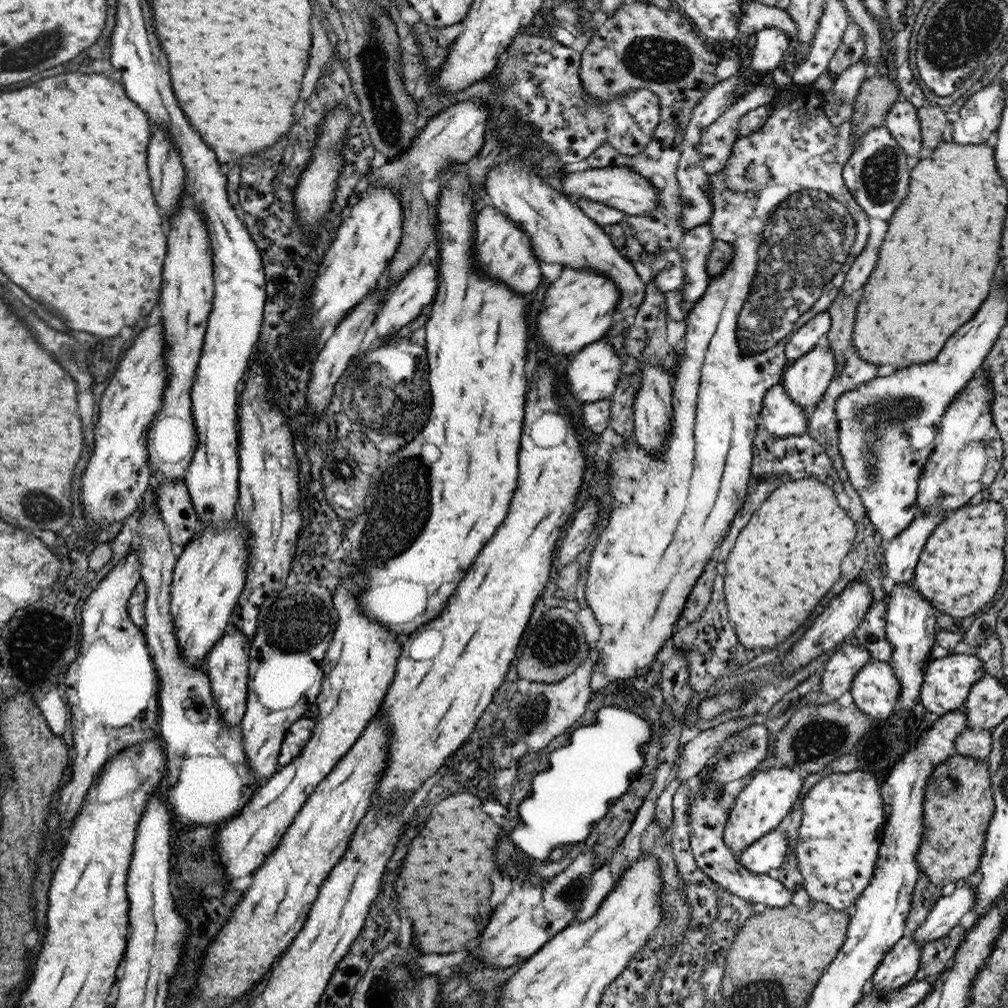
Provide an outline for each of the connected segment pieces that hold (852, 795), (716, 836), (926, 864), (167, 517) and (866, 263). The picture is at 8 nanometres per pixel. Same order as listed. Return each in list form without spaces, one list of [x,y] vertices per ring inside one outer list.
[[[868,772],[823,777],[804,798],[796,852],[805,890],[814,902],[844,911],[870,884],[884,837],[884,806],[876,778]]]
[[[706,766],[697,775],[692,783],[694,800],[690,804],[689,823],[691,826],[690,845],[698,868],[709,876],[724,890],[748,900],[750,904],[762,903],[766,907],[784,908],[792,904],[792,891],[788,890],[773,874],[756,874],[741,865],[738,854],[734,854],[726,844],[724,844],[723,833],[728,820],[729,810],[722,808],[722,792],[718,790],[706,790],[699,785],[710,773],[710,768]]]
[[[952,754],[933,769],[922,805],[923,832],[916,860],[936,886],[942,888],[949,882],[960,884],[980,869],[994,808],[987,758]]]
[[[183,480],[171,483],[162,481],[155,490],[157,509],[168,530],[169,539],[180,551],[187,542],[199,538],[203,520],[193,507],[187,486]]]
[[[866,245],[845,275],[844,285],[841,289],[846,294],[846,298],[856,298],[856,292],[866,284],[866,280],[872,274],[872,268],[876,266],[876,262],[878,262],[876,248]]]

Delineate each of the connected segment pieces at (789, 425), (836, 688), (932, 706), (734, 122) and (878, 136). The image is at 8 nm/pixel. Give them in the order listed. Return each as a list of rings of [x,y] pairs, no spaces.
[[[783,384],[766,391],[761,412],[764,430],[774,437],[804,435],[809,419],[806,409],[791,400]]]
[[[858,643],[841,644],[838,651],[830,657],[824,671],[821,673],[821,687],[825,694],[822,702],[836,701],[842,694],[850,691],[856,674],[862,670],[865,664],[871,661],[871,652],[867,648],[860,646]]]
[[[952,653],[940,659],[933,659],[923,668],[922,686],[919,703],[932,712],[943,715],[964,705],[966,697],[974,684],[985,675],[983,662],[976,656],[962,653]]]
[[[760,84],[744,94],[702,133],[698,150],[702,158],[702,167],[710,174],[718,174],[728,162],[734,143],[737,141],[737,128],[741,116],[776,98],[774,85],[766,88]]]
[[[885,126],[874,127],[859,139],[843,168],[843,179],[850,194],[869,217],[888,220],[906,198],[911,177],[906,160],[905,150]]]

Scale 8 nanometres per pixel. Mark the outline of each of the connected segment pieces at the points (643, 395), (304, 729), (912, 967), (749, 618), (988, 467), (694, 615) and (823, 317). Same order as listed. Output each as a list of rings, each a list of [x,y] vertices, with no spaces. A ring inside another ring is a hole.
[[[646,363],[639,364],[643,379],[633,402],[634,437],[639,446],[643,446],[646,451],[659,452],[663,448],[664,441],[668,439],[674,414],[672,378],[660,365],[650,367]]]
[[[303,716],[291,725],[285,735],[284,742],[281,744],[281,752],[278,755],[280,767],[286,767],[302,752],[305,744],[313,735],[316,723],[316,720]]]
[[[902,937],[884,955],[868,986],[885,995],[908,984],[917,973],[921,952],[922,947],[912,937]]]
[[[816,479],[792,480],[772,492],[740,532],[726,562],[728,618],[734,622],[740,644],[752,650],[768,650],[792,636],[840,578],[840,564],[850,552],[856,533],[855,522],[848,511],[838,506],[834,489],[827,484]]]
[[[980,369],[944,413],[931,446],[932,453],[918,481],[915,502],[918,515],[932,509],[959,509],[994,482],[1003,463],[1003,443],[991,415],[993,388],[989,378],[990,375]]]
[[[712,557],[705,569],[702,572],[702,576],[698,578],[698,582],[693,586],[693,589],[688,595],[685,607],[683,608],[684,614],[686,614],[687,622],[694,622],[698,620],[698,616],[704,612],[704,608],[707,608],[712,592],[712,584],[714,584],[714,578],[716,578],[716,562],[715,557]]]
[[[828,312],[816,314],[810,322],[806,322],[798,332],[785,341],[785,358],[791,364],[816,346],[820,337],[831,328],[831,318]]]

